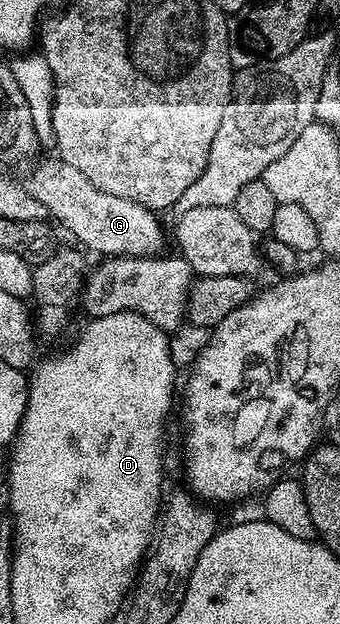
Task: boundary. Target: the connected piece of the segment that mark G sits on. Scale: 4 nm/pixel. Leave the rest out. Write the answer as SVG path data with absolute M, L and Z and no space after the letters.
M51 155L48 161L41 162L32 173L31 178L25 181L25 186L34 199L39 199L45 205L50 216L54 219L56 217L65 228L71 229L72 235L80 241L76 242L88 250L91 248L95 253L107 253L103 255L111 259L153 257L164 252L163 225L155 218L158 217L156 210L146 209L141 207L141 203L133 203L133 199L120 199L117 195L109 195L105 191L93 187L93 183L89 183L89 179L85 179L85 175L81 175L81 171L77 171L77 167L69 167L69 163L60 161L58 156Z

